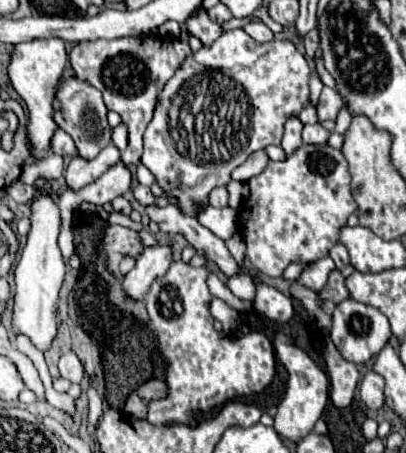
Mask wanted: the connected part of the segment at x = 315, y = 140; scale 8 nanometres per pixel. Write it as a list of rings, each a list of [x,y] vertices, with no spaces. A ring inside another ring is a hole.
[[[305,124],[303,126],[303,142],[305,144],[325,144],[329,132],[321,124]]]

